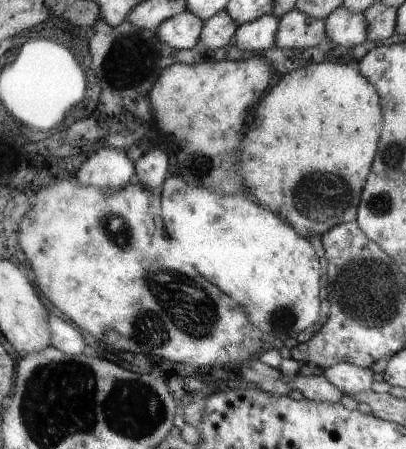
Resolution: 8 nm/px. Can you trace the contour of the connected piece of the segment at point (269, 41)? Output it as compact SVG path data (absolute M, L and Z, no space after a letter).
M266 15L254 22L238 27L236 32L236 46L242 51L264 52L276 44L276 36L281 19Z

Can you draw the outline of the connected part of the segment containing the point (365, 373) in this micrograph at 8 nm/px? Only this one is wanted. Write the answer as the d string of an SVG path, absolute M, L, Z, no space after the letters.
M340 363L324 369L324 376L346 396L358 396L366 390L372 390L373 372L359 366Z

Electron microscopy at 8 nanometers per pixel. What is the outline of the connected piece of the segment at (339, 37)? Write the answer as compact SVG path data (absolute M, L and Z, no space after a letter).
M338 7L324 19L326 38L344 48L356 48L366 42L364 13L354 14L348 8Z

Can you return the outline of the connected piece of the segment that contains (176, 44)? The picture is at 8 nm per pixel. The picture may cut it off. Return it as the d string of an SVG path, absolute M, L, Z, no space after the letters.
M185 10L161 22L153 31L158 40L180 50L180 48L196 47L204 26L205 22L202 22L198 16Z

